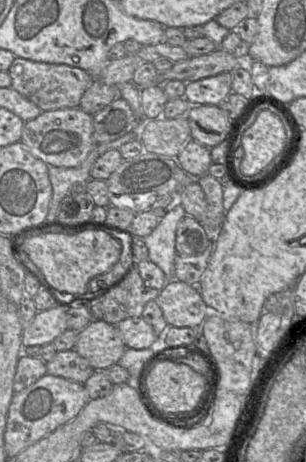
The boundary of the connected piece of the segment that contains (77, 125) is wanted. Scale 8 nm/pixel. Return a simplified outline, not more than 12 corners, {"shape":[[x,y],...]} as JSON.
{"shape":[[79,107],[24,123],[22,142],[49,166],[74,168],[95,147]]}

